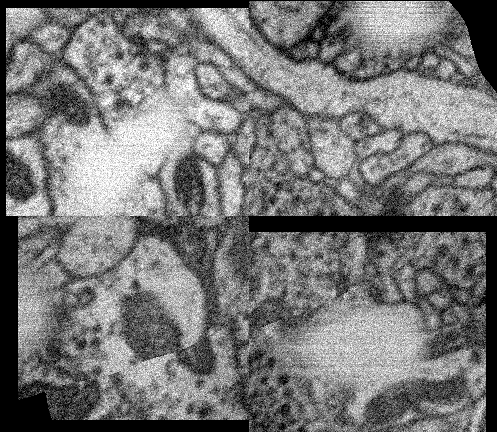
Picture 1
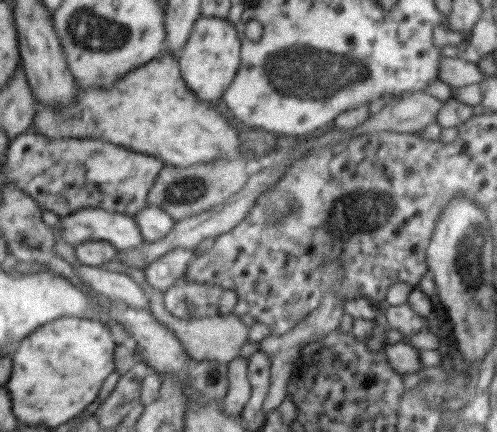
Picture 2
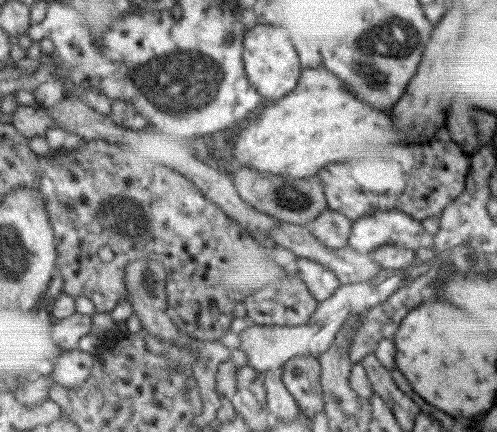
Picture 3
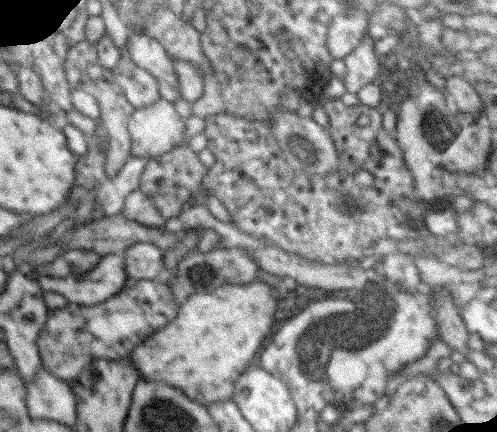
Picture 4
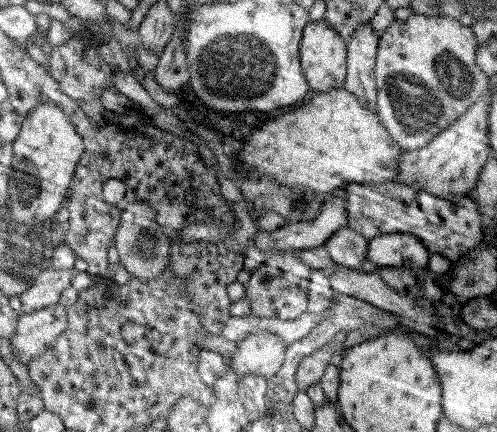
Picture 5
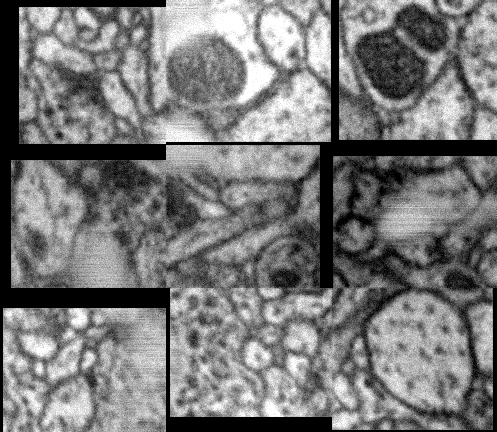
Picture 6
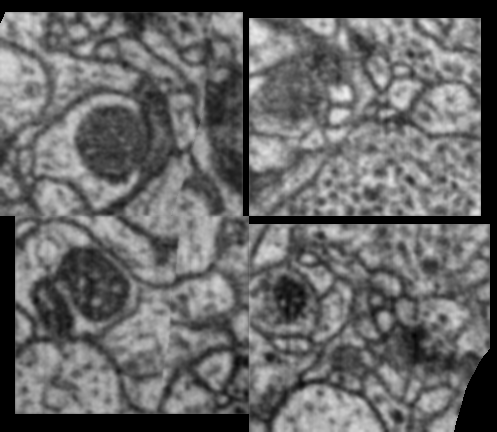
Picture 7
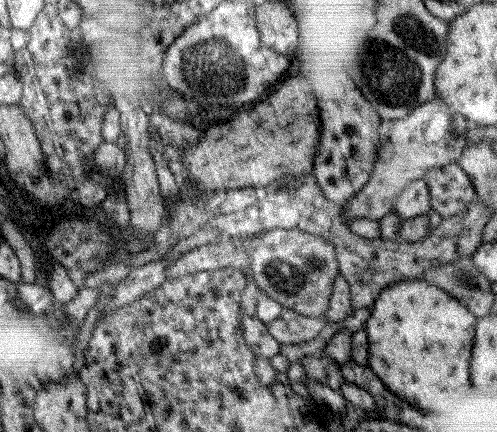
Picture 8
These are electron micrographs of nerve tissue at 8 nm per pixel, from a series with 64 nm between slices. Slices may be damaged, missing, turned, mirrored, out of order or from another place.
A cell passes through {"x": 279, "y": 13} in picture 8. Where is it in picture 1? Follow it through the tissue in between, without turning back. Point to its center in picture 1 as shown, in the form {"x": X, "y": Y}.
{"x": 94, "y": 244}

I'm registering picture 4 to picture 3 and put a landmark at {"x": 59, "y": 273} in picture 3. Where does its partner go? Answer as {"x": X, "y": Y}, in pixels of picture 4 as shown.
{"x": 386, "y": 125}

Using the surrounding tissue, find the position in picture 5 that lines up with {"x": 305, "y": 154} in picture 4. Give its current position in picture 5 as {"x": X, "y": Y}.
{"x": 150, "y": 244}

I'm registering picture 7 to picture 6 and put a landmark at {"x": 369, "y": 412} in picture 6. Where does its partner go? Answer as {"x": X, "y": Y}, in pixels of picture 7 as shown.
{"x": 405, "y": 406}

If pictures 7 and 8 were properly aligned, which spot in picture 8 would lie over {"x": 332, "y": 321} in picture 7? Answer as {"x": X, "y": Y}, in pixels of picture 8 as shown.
{"x": 306, "y": 325}

